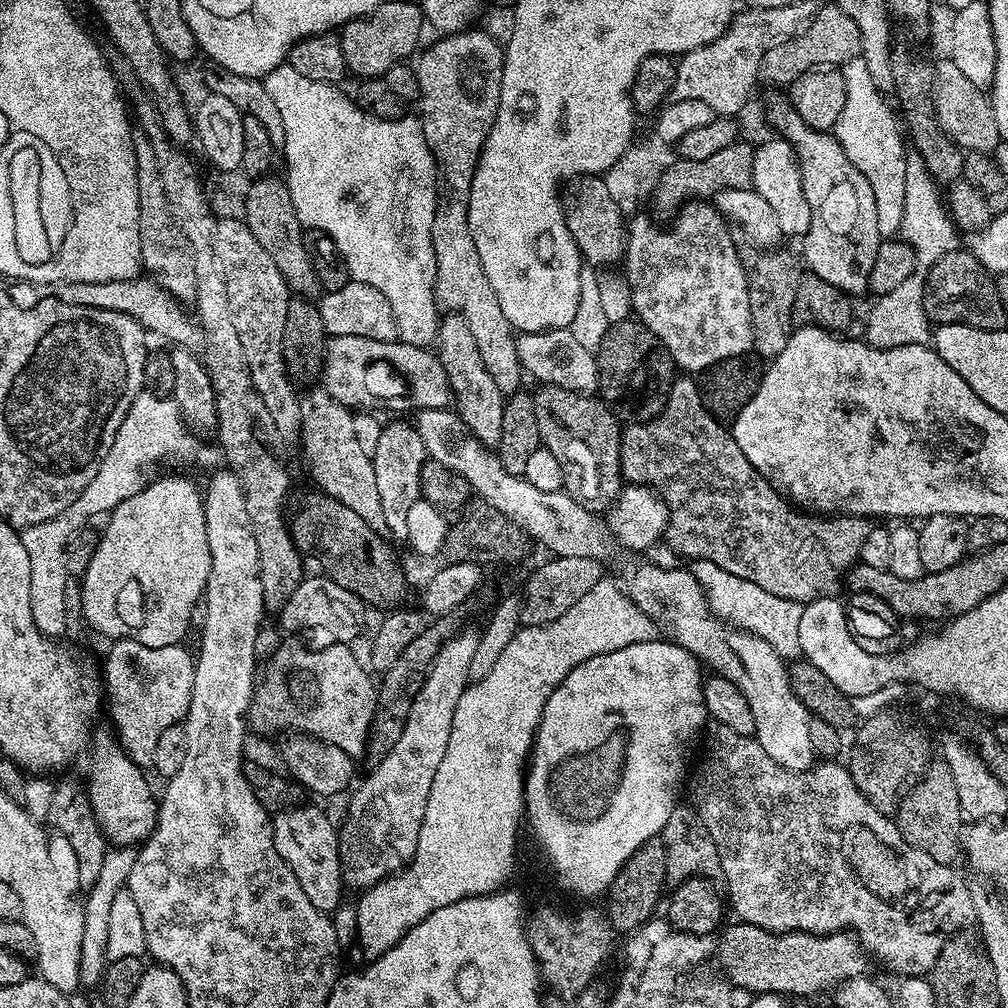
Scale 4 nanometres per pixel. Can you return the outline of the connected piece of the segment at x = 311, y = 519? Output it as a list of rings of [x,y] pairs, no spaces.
[[[320,490],[313,491],[301,494],[300,501],[296,504],[296,513],[293,516],[291,513],[290,516],[290,531],[297,548],[304,550],[309,544],[316,551],[316,556],[320,559],[321,566],[324,567],[321,569],[326,575],[334,582],[338,582],[340,586],[346,586],[346,590],[353,592],[362,602],[367,602],[369,605],[370,603],[399,605],[401,603],[399,600],[408,592],[408,584],[404,581],[403,574],[396,569],[392,548],[383,540],[384,536],[371,529],[362,518],[354,514],[354,511],[344,506],[342,502],[325,495]]]

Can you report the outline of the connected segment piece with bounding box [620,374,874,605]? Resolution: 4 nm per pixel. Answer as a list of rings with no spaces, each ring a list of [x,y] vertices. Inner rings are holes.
[[[677,375],[676,381],[672,383],[672,389],[668,395],[666,406],[652,420],[644,424],[629,423],[620,434],[620,475],[628,484],[644,484],[647,488],[653,488],[664,498],[664,504],[668,508],[668,530],[666,533],[667,547],[671,548],[677,557],[685,556],[689,562],[705,560],[714,562],[714,566],[722,566],[726,574],[734,574],[746,582],[754,582],[754,586],[762,586],[770,594],[778,598],[793,600],[805,605],[818,598],[836,596],[839,593],[841,584],[845,583],[846,577],[860,559],[862,542],[866,542],[866,534],[874,526],[871,519],[863,516],[846,516],[843,514],[833,515],[831,518],[821,518],[816,514],[805,514],[797,510],[785,497],[773,488],[772,484],[765,476],[761,476],[754,466],[750,466],[750,458],[738,450],[738,442],[732,437],[731,431],[715,416],[708,413],[708,408],[704,405],[704,399],[700,393],[700,385],[691,375]]]

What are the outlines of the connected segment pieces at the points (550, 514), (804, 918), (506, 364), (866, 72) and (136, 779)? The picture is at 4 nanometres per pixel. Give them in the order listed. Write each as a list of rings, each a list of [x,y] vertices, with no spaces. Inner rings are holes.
[[[426,408],[415,413],[414,426],[422,438],[427,459],[454,470],[472,487],[473,493],[483,503],[494,506],[510,522],[514,522],[533,541],[549,548],[553,557],[594,558],[603,561],[604,555],[614,548],[614,541],[608,530],[591,516],[589,509],[575,496],[561,490],[538,490],[530,486],[523,476],[510,474],[502,466],[499,455],[474,438],[468,427],[455,411],[448,408]]]
[[[715,722],[707,725],[703,733],[704,753],[700,756],[700,761],[696,764],[696,769],[691,769],[690,779],[686,784],[686,796],[690,799],[691,807],[702,818],[706,830],[710,830],[710,838],[714,838],[714,846],[718,846],[718,858],[722,862],[722,881],[726,889],[726,900],[737,912],[739,919],[746,924],[753,924],[762,930],[771,932],[809,932],[815,936],[828,936],[831,932],[841,930],[851,930],[860,945],[869,957],[881,960],[888,968],[900,972],[901,977],[922,976],[927,977],[931,972],[938,954],[942,954],[946,934],[956,934],[959,928],[964,928],[974,920],[974,909],[972,906],[972,888],[955,871],[951,864],[934,862],[930,854],[922,854],[910,842],[906,842],[900,836],[900,831],[896,828],[895,819],[889,818],[885,813],[880,812],[869,800],[854,786],[854,778],[850,778],[847,767],[840,762],[820,762],[808,769],[806,772],[795,772],[786,770],[762,750],[762,746],[755,738],[743,736],[735,730],[730,730],[730,726],[722,726]]]
[[[472,31],[454,32],[443,38],[436,38],[424,53],[419,53],[420,61],[415,61],[414,64],[420,87],[418,123],[424,128],[426,142],[432,151],[431,156],[436,160],[436,209],[434,226],[430,230],[430,242],[436,255],[436,303],[445,313],[462,314],[466,322],[470,322],[474,342],[478,342],[478,350],[482,354],[482,362],[486,362],[486,370],[490,370],[494,382],[498,382],[498,390],[511,394],[521,387],[520,376],[522,377],[516,349],[517,333],[506,314],[502,314],[498,294],[494,286],[490,286],[490,278],[486,278],[486,270],[482,266],[482,258],[478,258],[478,246],[474,246],[474,234],[470,234],[468,221],[474,170],[480,161],[488,137],[488,128],[498,114],[504,73],[504,50],[501,41],[496,41],[490,33]]]
[[[855,56],[843,65],[842,71],[846,82],[846,106],[842,106],[834,135],[846,158],[850,158],[850,162],[854,162],[854,166],[866,174],[866,182],[870,182],[870,190],[874,190],[881,237],[892,238],[899,233],[905,209],[906,136],[893,105],[884,101],[887,100],[885,93],[880,92],[874,84],[874,77],[864,57]]]
[[[100,732],[84,760],[88,801],[105,841],[116,846],[136,846],[148,839],[156,825],[157,797],[144,777],[145,769],[135,764],[111,735]]]

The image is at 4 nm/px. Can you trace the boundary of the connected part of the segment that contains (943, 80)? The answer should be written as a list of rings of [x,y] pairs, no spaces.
[[[936,60],[934,64],[936,77],[934,78],[934,90],[932,97],[936,103],[936,121],[938,126],[958,147],[965,153],[987,152],[995,153],[1000,145],[1001,134],[998,130],[998,118],[994,118],[991,99],[986,95],[985,89],[974,86],[954,66],[952,60]]]

